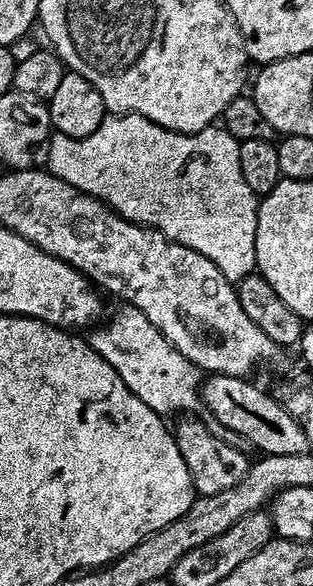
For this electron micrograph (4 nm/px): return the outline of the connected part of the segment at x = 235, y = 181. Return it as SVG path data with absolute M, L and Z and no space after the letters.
M135 113L119 116L117 121L118 125L103 123L96 132L87 137L66 137L63 133L54 133L48 141L48 146L50 145L49 172L60 179L64 179L69 185L73 185L74 188L79 189L81 193L105 203L109 208L123 215L162 213L160 232L165 237L177 239L182 245L189 245L194 248L200 255L212 257L216 263L216 267L220 267L222 274L232 282L237 283L242 278L251 276L256 269L254 264L254 244L256 243L256 219L258 218L259 198L252 191L252 187L248 187L248 183L244 179L244 174L240 171L240 151L238 150L240 142L228 130L221 127L201 129L198 133L177 133L171 129L166 129L163 125L149 121L147 117L141 117Z

